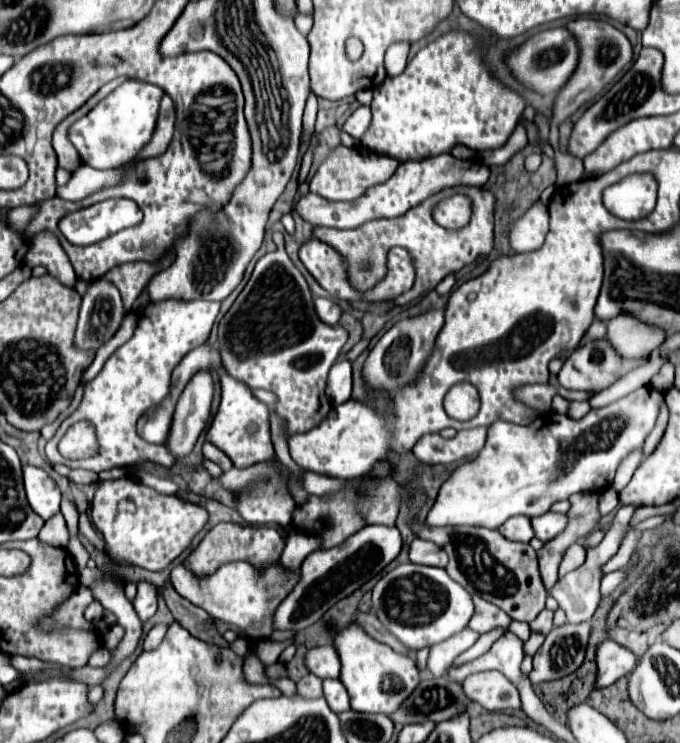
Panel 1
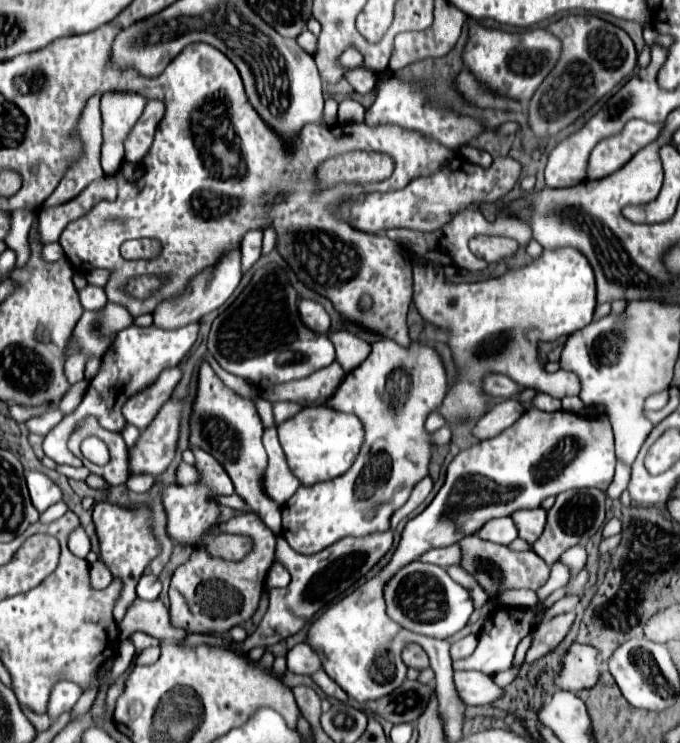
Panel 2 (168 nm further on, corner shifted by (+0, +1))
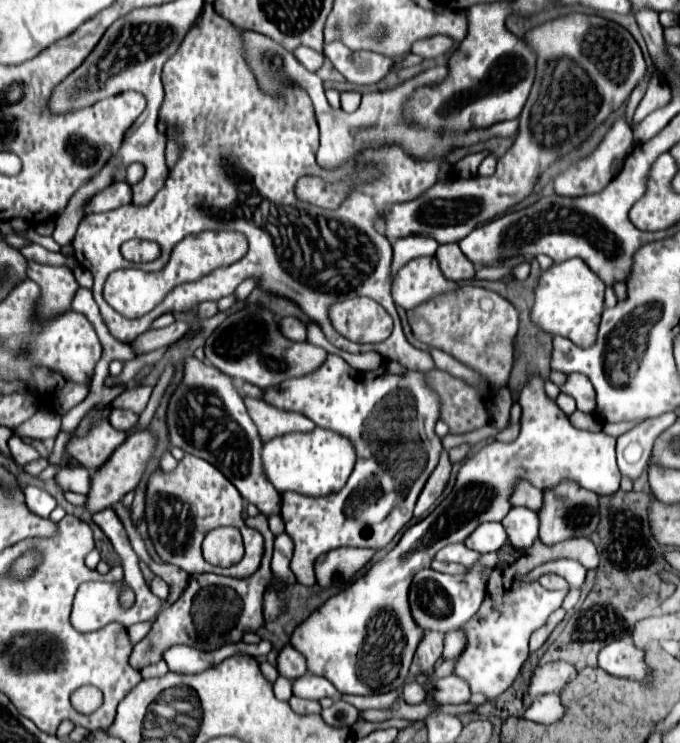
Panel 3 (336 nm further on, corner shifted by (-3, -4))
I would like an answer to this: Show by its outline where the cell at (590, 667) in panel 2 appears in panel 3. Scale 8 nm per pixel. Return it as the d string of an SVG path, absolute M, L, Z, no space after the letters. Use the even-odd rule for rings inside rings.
M564 661L546 663L534 671L528 683L528 695L536 697L544 693L558 693L560 687L564 687L564 683L572 675L576 675L576 669L570 663L564 663Z

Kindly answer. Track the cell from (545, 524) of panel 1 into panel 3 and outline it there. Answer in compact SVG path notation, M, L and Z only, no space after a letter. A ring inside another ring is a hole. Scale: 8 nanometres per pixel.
M512 507L502 519L502 527L514 547L530 547L538 537L538 515L528 507Z

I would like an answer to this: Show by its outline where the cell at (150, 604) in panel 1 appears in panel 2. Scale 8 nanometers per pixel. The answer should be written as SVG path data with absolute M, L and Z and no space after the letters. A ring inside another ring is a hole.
M153 574L141 576L141 580L137 584L137 596L141 600L157 600L159 592L161 592L161 582L157 576L153 576Z

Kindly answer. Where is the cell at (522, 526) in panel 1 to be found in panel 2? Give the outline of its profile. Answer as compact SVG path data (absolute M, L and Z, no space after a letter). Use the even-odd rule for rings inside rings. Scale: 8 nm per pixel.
M495 518L495 520L489 520L477 532L477 536L495 544L511 544L517 538L517 526L513 518Z

